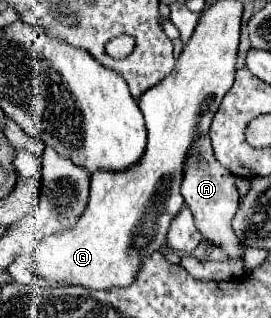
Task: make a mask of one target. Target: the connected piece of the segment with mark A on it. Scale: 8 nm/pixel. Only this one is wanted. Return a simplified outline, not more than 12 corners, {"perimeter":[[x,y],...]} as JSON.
{"perimeter":[[209,136],[187,156],[181,194],[199,232],[227,258],[247,246],[231,220],[235,176],[215,160]]}

